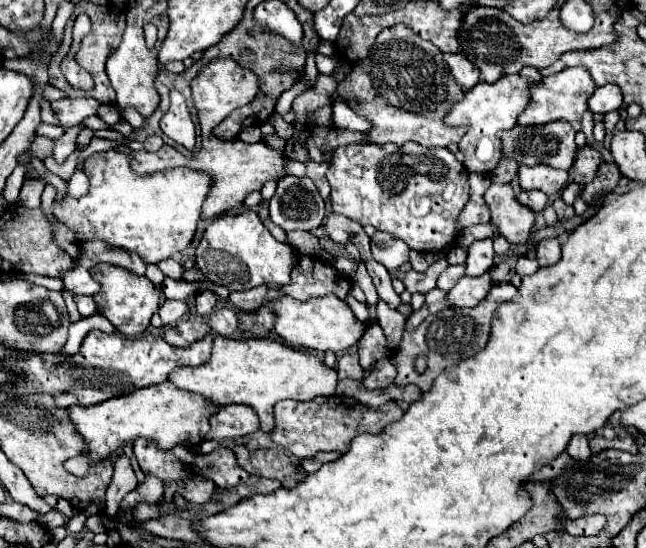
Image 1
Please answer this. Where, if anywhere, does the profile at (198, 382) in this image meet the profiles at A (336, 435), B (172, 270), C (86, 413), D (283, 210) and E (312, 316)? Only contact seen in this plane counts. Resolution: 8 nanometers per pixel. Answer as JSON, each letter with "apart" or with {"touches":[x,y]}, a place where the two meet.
{"A":{"touches":[295,401]},"B":"apart","C":{"touches":[193,392]},"D":"apart","E":{"touches":[287,343]}}

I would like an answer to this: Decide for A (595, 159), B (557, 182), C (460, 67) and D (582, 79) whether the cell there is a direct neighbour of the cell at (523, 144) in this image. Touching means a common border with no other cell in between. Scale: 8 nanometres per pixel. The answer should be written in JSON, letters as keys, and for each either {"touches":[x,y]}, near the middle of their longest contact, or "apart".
{"A":{"touches":[575,158]},"B":{"touches":[544,164]},"C":"apart","D":{"touches":[550,122]}}

